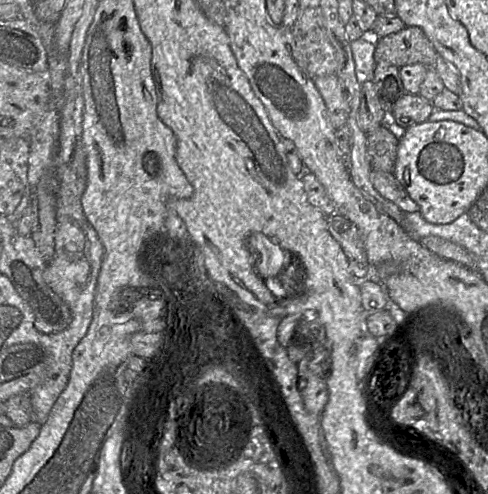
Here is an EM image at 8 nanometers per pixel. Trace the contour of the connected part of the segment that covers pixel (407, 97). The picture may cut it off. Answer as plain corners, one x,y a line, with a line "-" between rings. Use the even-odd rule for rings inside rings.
404,94
392,106
388,112
391,121
399,126
410,126
428,121
434,106
419,94

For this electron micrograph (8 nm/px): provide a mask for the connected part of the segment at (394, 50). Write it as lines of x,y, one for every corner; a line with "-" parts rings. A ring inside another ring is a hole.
406,26
399,32
381,37
374,52
376,63
398,68
411,64
432,67
437,55
423,30
417,26

